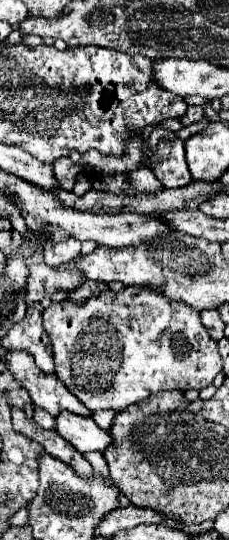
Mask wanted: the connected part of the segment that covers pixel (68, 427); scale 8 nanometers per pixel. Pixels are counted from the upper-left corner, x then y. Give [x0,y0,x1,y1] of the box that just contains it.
[56,411,112,451]

